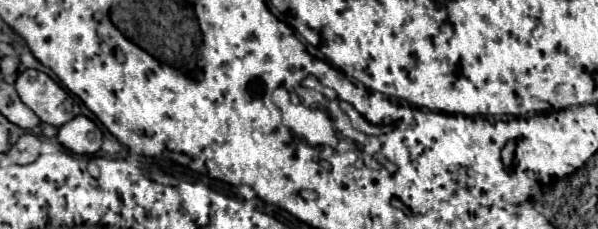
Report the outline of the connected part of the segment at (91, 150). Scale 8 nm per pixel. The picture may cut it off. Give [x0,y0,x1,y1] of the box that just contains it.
[58,116,102,156]

